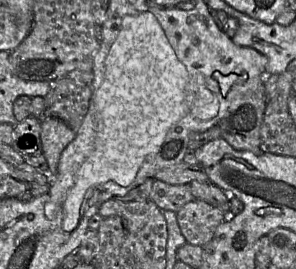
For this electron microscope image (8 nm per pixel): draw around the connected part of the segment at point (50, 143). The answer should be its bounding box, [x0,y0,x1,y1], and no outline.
[42,117,76,175]

